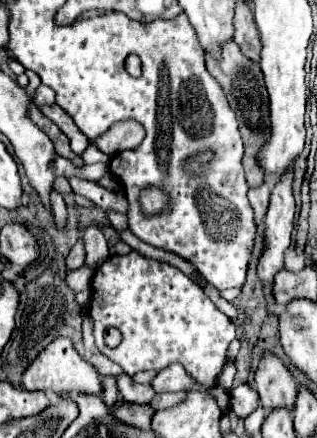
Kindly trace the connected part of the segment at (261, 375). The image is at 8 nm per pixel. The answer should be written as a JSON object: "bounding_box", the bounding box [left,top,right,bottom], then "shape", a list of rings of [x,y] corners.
{"bounding_box":[254,355,298,411],"shape":[[[266,355],[256,369],[254,381],[258,387],[260,403],[266,411],[274,411],[274,409],[294,411],[298,387],[290,371],[278,357]]]}

